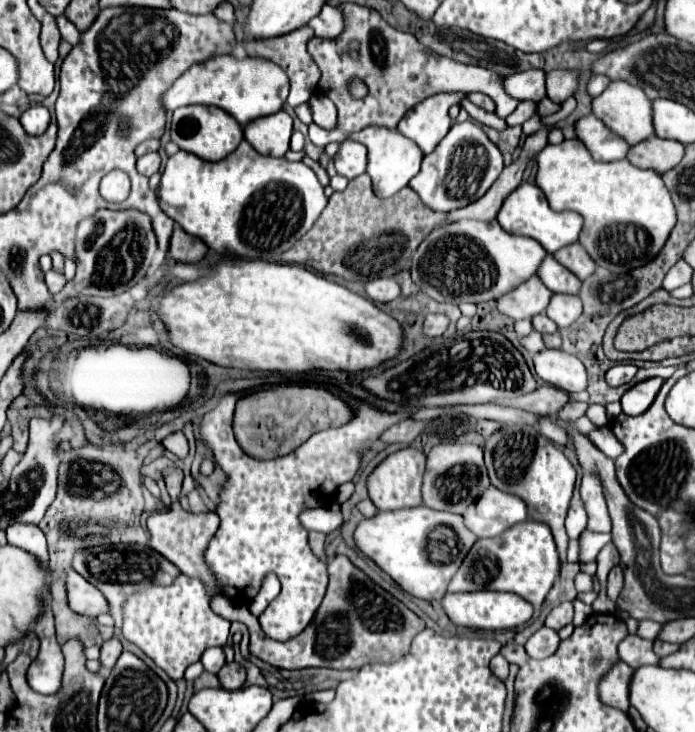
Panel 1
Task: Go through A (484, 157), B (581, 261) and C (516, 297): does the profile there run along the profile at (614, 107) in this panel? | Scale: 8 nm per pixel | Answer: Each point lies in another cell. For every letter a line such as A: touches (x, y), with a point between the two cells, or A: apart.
A: apart
B: apart
C: apart

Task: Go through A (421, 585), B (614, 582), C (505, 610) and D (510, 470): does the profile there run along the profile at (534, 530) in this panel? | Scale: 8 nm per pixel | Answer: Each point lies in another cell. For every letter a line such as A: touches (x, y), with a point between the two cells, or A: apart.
A: touches (460, 565)
B: apart
C: touches (496, 590)
D: touches (551, 533)

